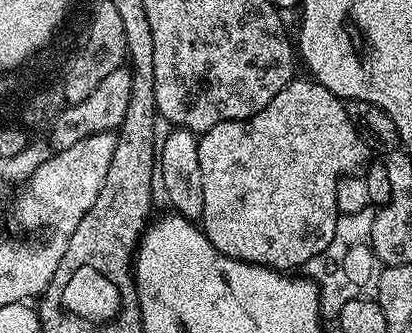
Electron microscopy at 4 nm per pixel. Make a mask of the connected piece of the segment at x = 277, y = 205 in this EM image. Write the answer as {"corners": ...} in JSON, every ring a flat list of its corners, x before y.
{"corners":[[303,77,293,79,258,113,254,113,248,119,235,119,214,125,211,129,199,136,198,165,202,168,202,201,204,202,204,214,202,216,203,234,210,246,218,249,220,254,237,263,257,263,260,268,271,267,274,271,291,272,291,267,303,268,318,253,322,253,330,245,334,237,334,229,337,228,339,211,337,209,337,181,345,177,357,174,369,162,370,148,365,143,360,131,352,123,348,115,345,100,339,99,330,89,326,89,316,80]]}

